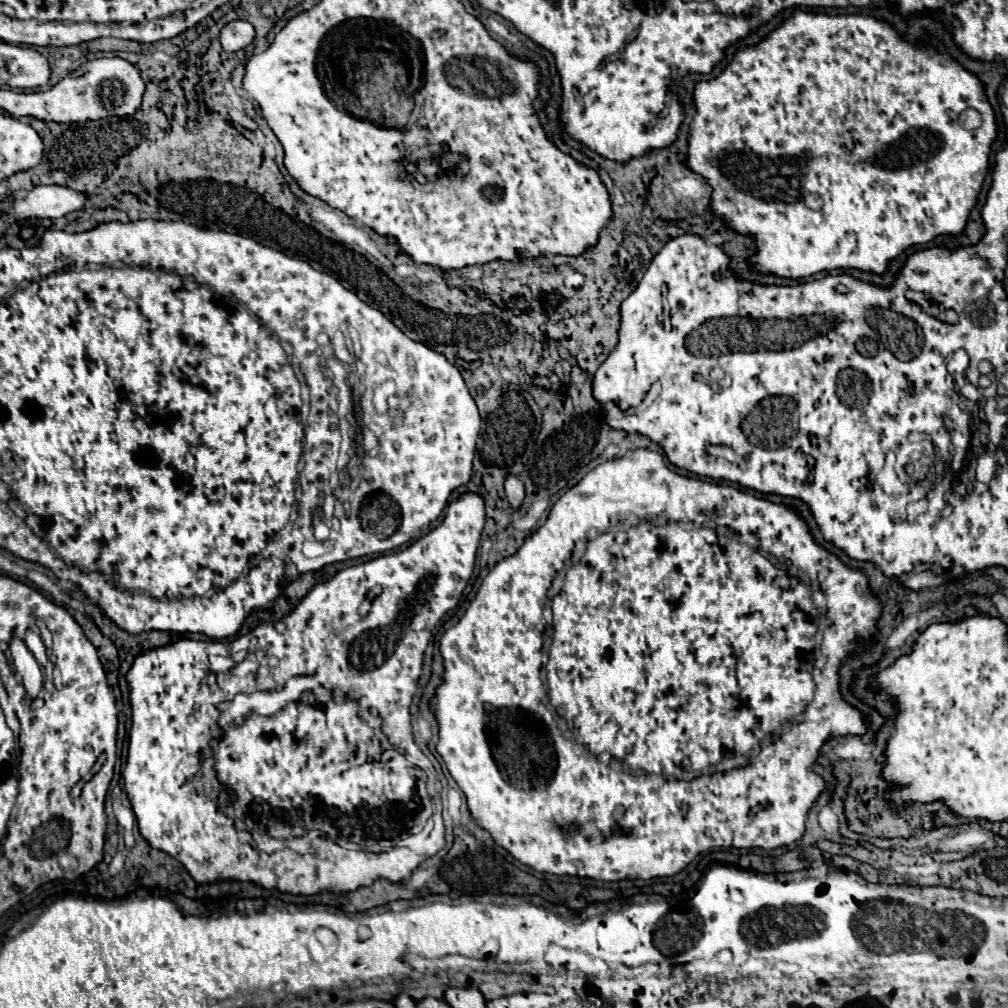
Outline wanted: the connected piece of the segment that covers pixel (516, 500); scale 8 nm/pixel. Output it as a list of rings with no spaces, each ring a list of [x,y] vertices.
[[[515,474],[505,476],[505,494],[513,508],[521,506],[523,498],[525,498],[525,488],[523,488],[523,482],[519,480],[519,476],[515,476]]]

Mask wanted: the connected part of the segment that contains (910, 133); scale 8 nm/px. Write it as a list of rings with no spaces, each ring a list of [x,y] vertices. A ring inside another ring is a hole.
[[[797,10],[759,46],[739,50],[733,62],[715,80],[699,82],[695,86],[693,98],[697,114],[691,122],[687,166],[709,180],[713,188],[711,206],[723,218],[723,222],[739,234],[755,234],[759,248],[759,254],[751,258],[755,268],[759,272],[771,272],[783,278],[805,278],[823,270],[847,268],[883,274],[887,270],[887,262],[901,254],[905,248],[929,242],[937,234],[959,234],[969,218],[971,208],[975,206],[977,194],[989,168],[991,142],[997,136],[995,114],[977,76],[945,56],[945,50],[941,46],[935,46],[935,52],[933,48],[913,46],[901,40],[889,24],[861,14],[827,16]],[[967,108],[975,108],[983,118],[983,124],[975,130],[965,130],[959,124],[959,114]],[[811,192],[819,194],[819,198],[823,200],[823,206],[819,210],[811,210],[803,202],[805,196]]]

